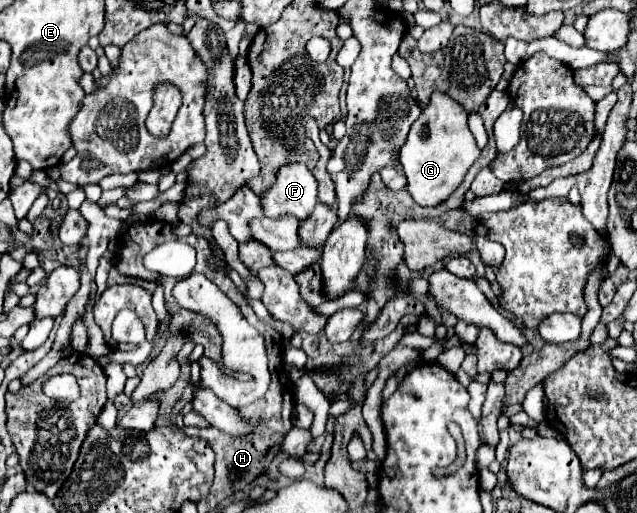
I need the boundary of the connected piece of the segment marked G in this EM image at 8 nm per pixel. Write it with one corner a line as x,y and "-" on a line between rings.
434,92
400,148
400,164
404,166
404,174
408,178
406,190
416,204
438,206
460,186
478,156
480,150
468,128
468,112
448,94

